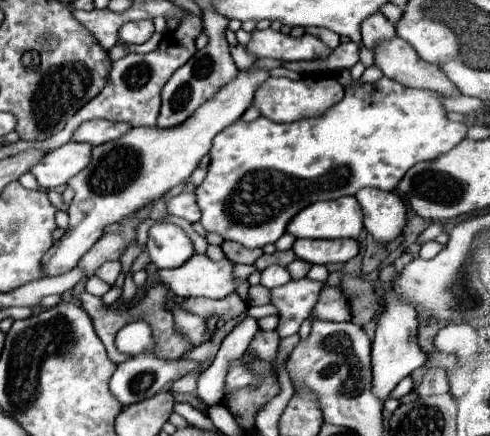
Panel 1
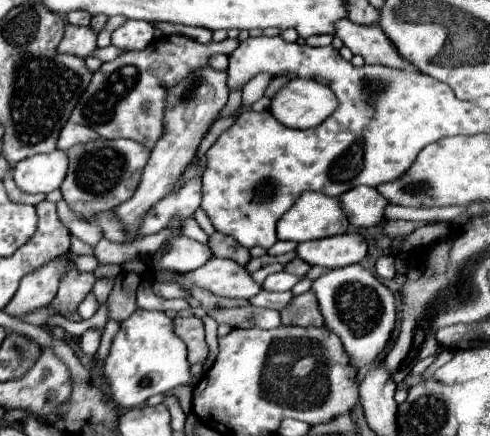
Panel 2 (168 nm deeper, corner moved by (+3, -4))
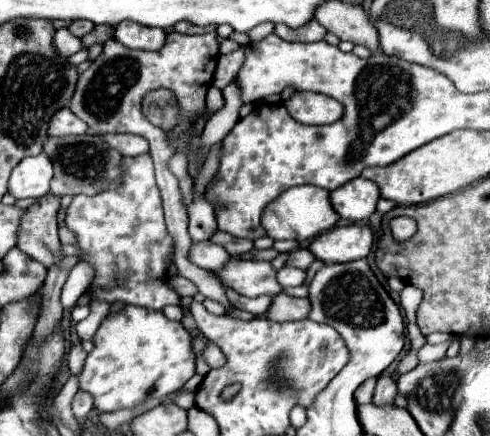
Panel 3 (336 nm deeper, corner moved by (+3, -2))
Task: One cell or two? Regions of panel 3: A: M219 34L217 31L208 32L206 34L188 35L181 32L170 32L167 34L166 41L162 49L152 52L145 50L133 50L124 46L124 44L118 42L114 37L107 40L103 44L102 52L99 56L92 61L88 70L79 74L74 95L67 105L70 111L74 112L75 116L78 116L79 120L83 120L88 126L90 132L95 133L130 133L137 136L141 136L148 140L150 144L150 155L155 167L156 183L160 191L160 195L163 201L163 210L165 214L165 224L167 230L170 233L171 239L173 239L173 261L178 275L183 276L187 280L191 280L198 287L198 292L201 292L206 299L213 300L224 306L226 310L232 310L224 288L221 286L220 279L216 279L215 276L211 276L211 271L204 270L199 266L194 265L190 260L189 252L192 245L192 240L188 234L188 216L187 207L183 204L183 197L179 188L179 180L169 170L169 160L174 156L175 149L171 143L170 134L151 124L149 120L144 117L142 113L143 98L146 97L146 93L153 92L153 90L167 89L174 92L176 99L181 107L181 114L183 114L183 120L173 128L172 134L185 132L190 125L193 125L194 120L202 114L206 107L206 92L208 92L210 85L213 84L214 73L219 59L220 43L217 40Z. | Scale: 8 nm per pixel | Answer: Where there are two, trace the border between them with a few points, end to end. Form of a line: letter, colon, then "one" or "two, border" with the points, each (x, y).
A: one

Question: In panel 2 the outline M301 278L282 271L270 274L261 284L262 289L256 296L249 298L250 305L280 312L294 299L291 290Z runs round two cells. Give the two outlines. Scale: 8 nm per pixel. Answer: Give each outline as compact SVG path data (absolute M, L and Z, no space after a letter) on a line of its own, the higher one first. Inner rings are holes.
M282 269L282 271L270 274L264 279L261 287L274 292L291 291L293 286L300 280L301 278L298 278L298 276L294 276L294 274L290 274Z
M260 289L256 296L249 298L250 305L268 308L280 312L290 304L294 299L294 294L291 291L274 292L265 289Z

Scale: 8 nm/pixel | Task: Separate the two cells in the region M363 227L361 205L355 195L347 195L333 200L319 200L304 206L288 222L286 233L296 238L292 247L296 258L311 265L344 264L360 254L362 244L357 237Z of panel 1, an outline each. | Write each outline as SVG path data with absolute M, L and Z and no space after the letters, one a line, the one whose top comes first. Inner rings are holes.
M347 195L333 200L319 200L304 206L291 221L288 222L286 233L296 239L357 239L363 229L361 205L355 195Z
M354 238L296 239L292 250L296 258L311 265L346 263L360 254L362 244Z

